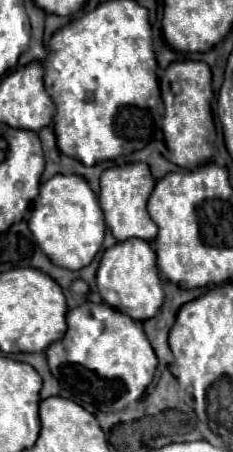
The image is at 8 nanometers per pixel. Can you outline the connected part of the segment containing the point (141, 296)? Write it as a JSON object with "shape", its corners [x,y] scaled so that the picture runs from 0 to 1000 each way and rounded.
{"shape":[[[562,527],[459,549],[416,597],[416,637],[468,677],[562,699],[571,708],[657,704],[700,673],[700,637],[648,540],[597,527]]]}

